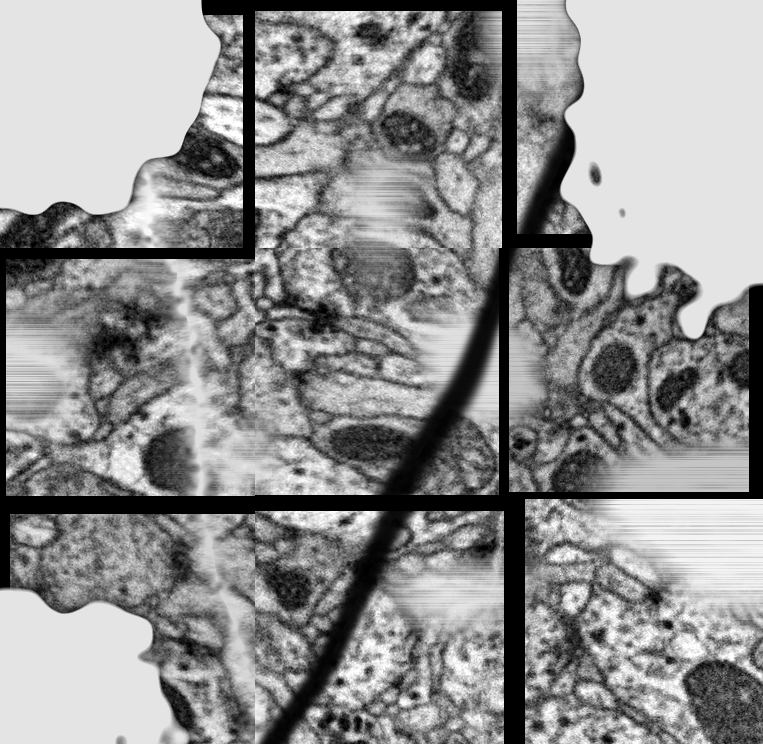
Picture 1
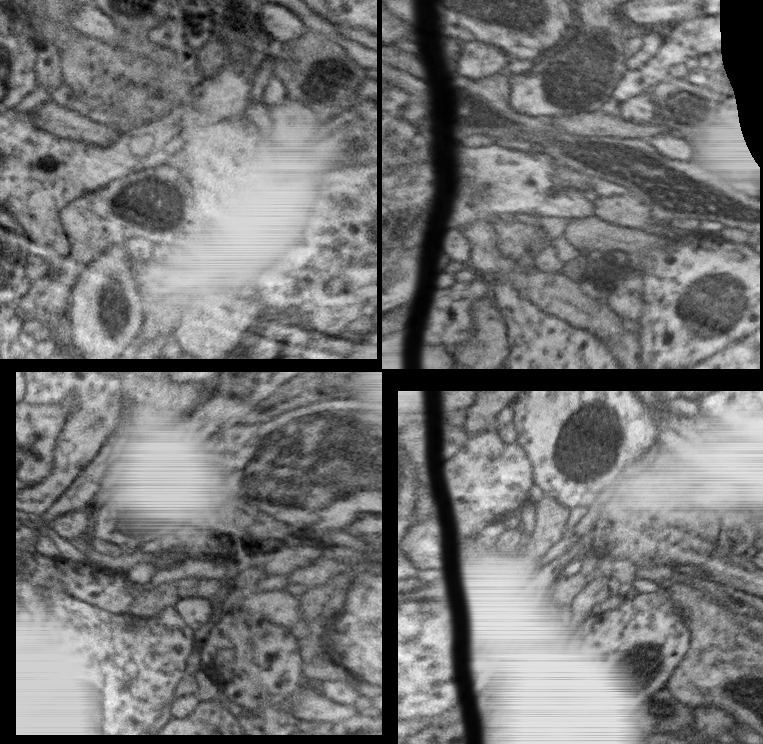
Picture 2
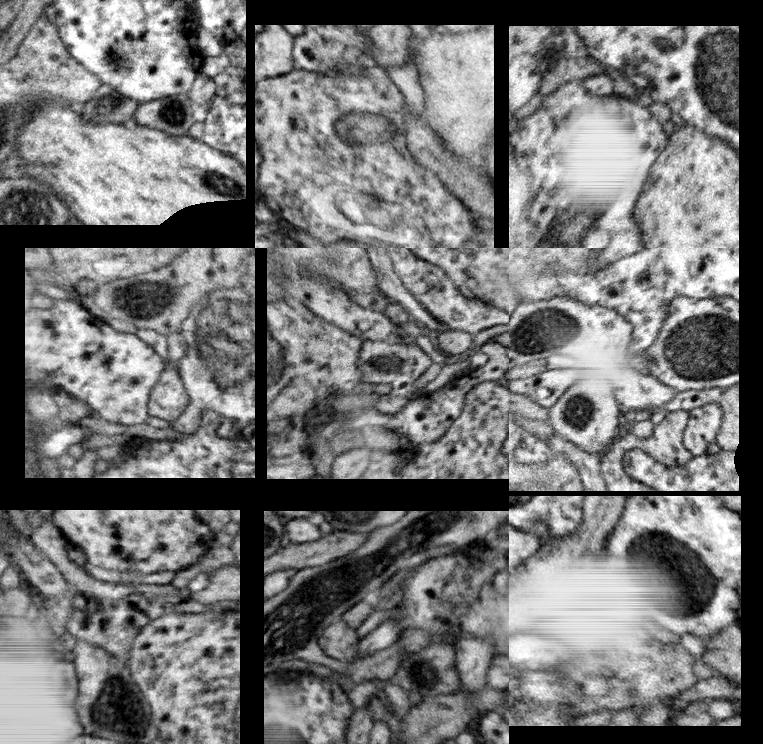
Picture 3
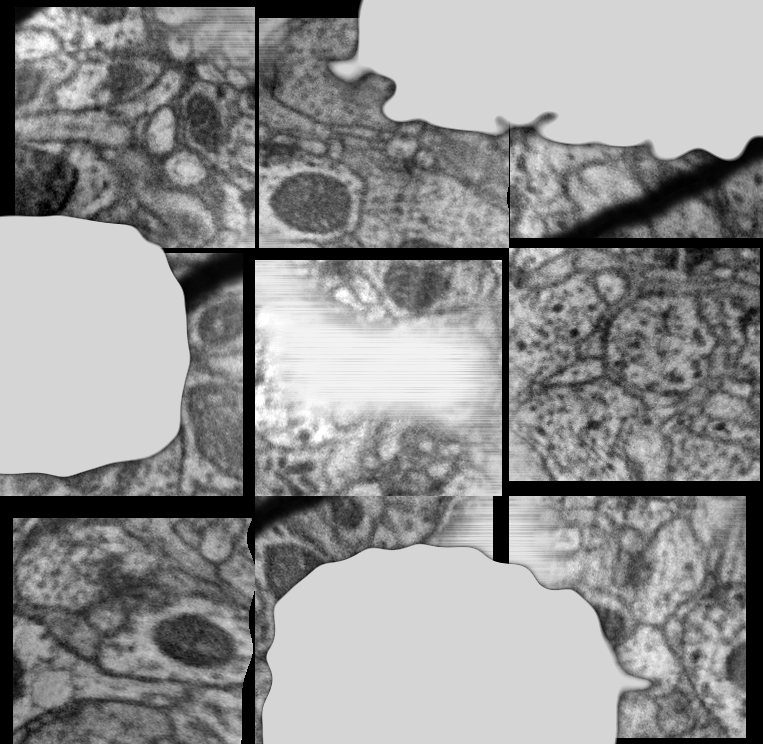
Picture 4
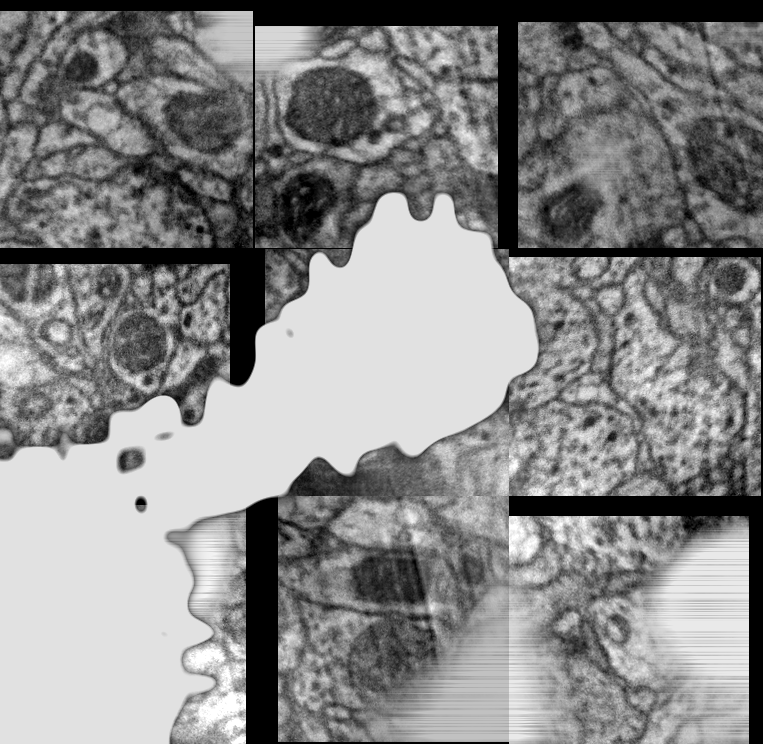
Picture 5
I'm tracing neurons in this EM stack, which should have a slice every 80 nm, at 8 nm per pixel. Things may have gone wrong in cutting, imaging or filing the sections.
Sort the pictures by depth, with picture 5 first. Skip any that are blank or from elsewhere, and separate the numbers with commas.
5, 4, 1, 2, 3

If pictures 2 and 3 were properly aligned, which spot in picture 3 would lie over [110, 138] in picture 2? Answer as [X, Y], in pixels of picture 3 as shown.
[577, 269]

